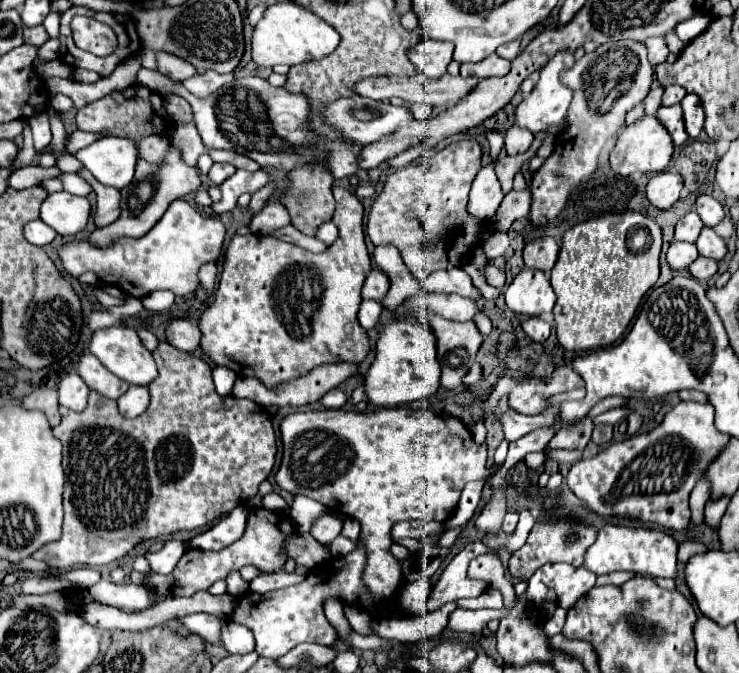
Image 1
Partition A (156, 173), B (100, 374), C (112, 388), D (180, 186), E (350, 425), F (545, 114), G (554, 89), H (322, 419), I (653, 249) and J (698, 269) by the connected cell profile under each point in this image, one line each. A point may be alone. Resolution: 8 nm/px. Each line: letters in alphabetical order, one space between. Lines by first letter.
A D
B C
E H
F G
I
J

